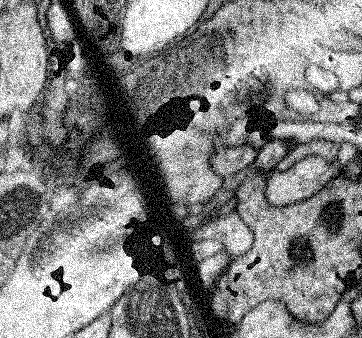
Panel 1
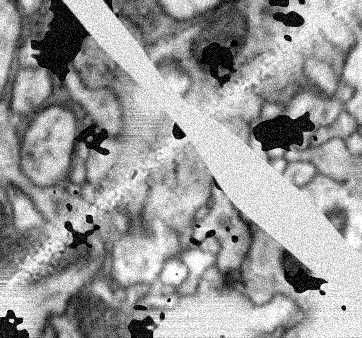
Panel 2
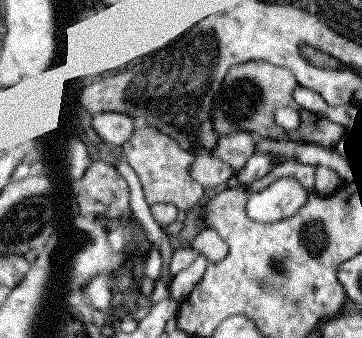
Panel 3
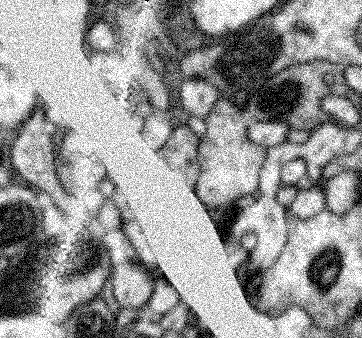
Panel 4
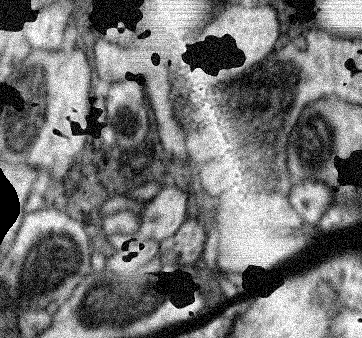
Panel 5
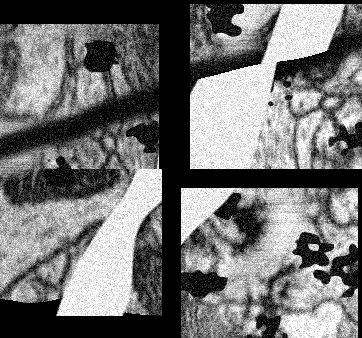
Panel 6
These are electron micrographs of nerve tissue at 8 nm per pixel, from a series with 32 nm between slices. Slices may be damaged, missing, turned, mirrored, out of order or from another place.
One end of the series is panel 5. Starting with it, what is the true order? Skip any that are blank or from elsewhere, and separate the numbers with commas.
5, 3, 1, 6, 4, 2

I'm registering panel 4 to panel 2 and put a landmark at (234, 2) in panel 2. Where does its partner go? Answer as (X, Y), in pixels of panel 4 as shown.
(269, 19)

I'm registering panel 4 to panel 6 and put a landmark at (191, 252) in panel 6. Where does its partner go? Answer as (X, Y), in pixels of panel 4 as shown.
(123, 282)

